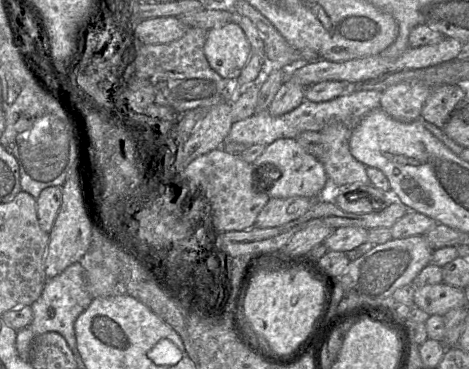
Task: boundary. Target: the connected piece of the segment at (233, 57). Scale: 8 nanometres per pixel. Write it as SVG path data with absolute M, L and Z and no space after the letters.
M233 22L208 30L203 51L209 66L226 82L237 79L251 56L243 30Z

